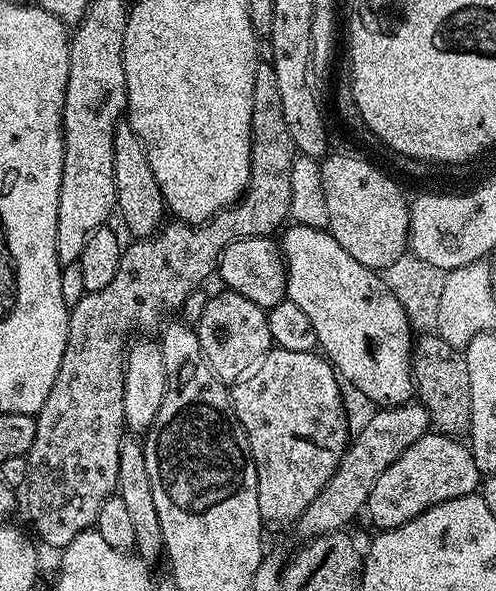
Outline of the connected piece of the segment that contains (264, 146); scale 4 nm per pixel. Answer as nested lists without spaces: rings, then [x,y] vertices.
[[[258,60],[257,70],[255,71],[255,87],[253,88],[253,114],[251,115],[251,175],[249,176],[249,186],[242,193],[241,200],[235,205],[230,205],[228,209],[221,210],[221,212],[217,213],[214,217],[210,217],[208,221],[200,225],[190,225],[186,222],[173,219],[168,223],[162,224],[152,239],[137,239],[132,242],[134,245],[126,244],[121,251],[119,271],[115,271],[115,279],[111,279],[111,283],[107,283],[107,287],[103,287],[103,291],[81,295],[81,298],[77,301],[77,306],[74,304],[70,308],[67,347],[63,351],[63,363],[59,367],[59,375],[55,375],[55,383],[47,395],[47,403],[43,403],[43,407],[35,415],[37,430],[35,431],[35,439],[31,443],[27,454],[29,480],[27,488],[23,493],[23,501],[24,504],[25,501],[29,504],[29,521],[33,524],[34,529],[32,529],[32,532],[35,534],[35,537],[35,532],[37,532],[38,538],[36,537],[36,540],[42,546],[45,544],[50,545],[53,549],[57,549],[56,551],[64,550],[65,546],[71,543],[71,539],[75,539],[75,535],[84,533],[85,530],[96,526],[99,507],[108,497],[114,496],[117,488],[117,480],[119,479],[119,447],[127,433],[125,416],[123,415],[123,383],[125,382],[125,355],[127,346],[134,336],[132,333],[138,329],[141,332],[138,334],[149,335],[152,334],[149,333],[152,329],[154,331],[160,330],[163,322],[170,316],[168,313],[172,309],[173,312],[180,310],[181,304],[187,299],[187,295],[191,295],[191,291],[202,288],[206,284],[204,281],[209,276],[211,278],[214,276],[222,249],[226,249],[232,241],[237,241],[240,237],[273,237],[276,234],[276,229],[279,228],[278,230],[280,230],[290,220],[290,213],[292,211],[291,169],[294,158],[293,140],[291,139],[291,131],[287,131],[287,122],[283,119],[283,102],[279,96],[279,82],[275,79],[275,71],[268,60]]]

